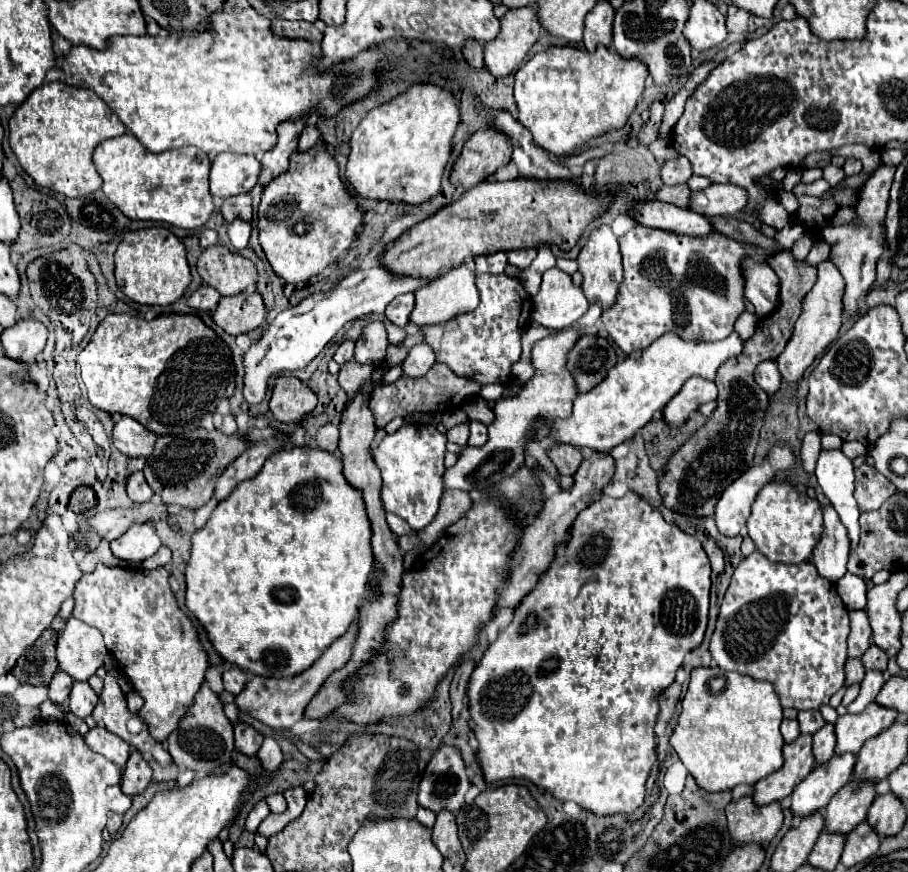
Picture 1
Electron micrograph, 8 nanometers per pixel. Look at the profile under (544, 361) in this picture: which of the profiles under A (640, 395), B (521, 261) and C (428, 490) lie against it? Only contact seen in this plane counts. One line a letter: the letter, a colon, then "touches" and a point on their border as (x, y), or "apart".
A: touches (562, 418)
B: apart
C: touches (444, 479)

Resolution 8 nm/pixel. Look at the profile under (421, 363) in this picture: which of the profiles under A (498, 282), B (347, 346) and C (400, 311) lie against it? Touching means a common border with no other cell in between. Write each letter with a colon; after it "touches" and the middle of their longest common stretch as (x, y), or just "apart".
A: touches (432, 350)
B: apart
C: apart

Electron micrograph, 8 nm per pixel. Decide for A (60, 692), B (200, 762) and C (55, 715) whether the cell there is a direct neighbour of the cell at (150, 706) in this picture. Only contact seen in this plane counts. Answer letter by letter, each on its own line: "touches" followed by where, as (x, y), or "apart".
A: apart
B: touches (185, 712)
C: apart

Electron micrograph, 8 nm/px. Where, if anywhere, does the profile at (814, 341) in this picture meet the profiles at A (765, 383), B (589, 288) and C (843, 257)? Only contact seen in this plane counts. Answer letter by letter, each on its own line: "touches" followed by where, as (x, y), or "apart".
A: touches (779, 370)
B: apart
C: touches (843, 281)

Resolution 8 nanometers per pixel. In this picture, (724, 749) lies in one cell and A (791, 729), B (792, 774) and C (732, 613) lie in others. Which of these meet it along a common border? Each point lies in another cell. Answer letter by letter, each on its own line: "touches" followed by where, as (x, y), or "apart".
A: touches (780, 732)
B: touches (776, 769)
C: touches (755, 679)

